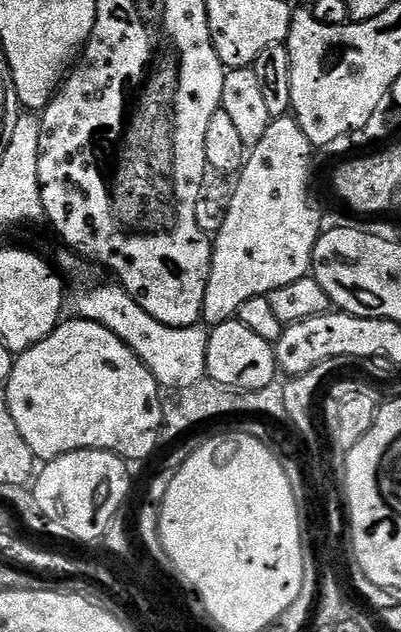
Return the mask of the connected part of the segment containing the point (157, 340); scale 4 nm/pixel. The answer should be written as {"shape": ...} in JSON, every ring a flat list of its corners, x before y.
{"shape":[[96,286,76,298,75,317,85,318,91,322,101,322,118,340,122,340,132,351,142,359,146,359,148,371,154,375,161,387,175,392,182,388,190,388,190,384,205,381,206,348,208,347,209,331,194,326,167,326,161,322,144,327,146,315,143,308,125,292,123,286]]}

